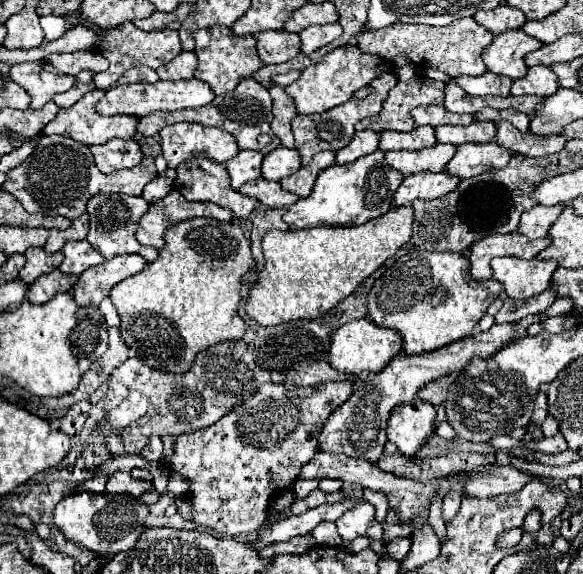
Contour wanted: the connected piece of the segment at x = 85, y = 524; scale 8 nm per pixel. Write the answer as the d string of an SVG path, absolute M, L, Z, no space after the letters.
M88 491L64 497L54 509L54 525L58 525L64 537L98 555L116 555L120 551L132 549L132 545L144 531L146 517L148 517L148 505L142 503L140 499L108 493L96 495Z

